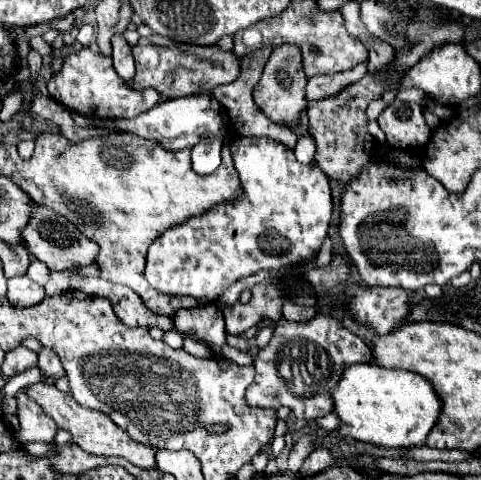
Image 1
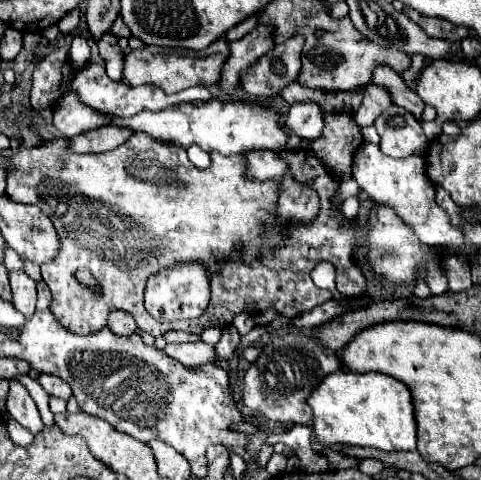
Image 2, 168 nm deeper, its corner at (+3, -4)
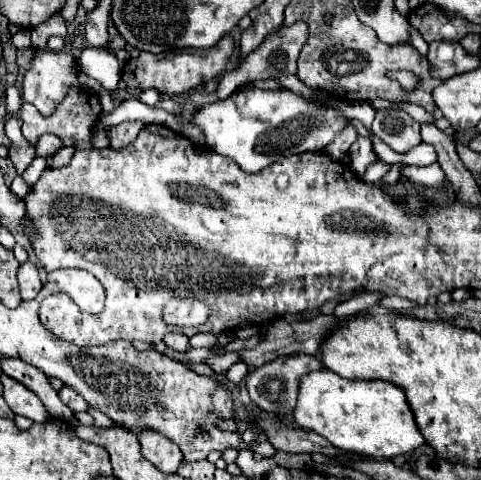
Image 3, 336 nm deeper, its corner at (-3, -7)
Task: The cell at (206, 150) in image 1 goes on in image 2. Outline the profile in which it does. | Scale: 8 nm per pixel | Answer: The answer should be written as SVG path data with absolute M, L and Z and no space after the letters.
M192 144L190 148L188 148L188 158L190 158L190 162L196 166L196 168L206 168L208 164L210 164L210 154L208 152L204 152L200 146L196 146L196 144Z

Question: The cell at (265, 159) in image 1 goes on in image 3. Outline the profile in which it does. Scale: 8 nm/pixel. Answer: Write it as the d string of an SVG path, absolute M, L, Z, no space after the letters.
M174 297L164 307L164 321L176 327L198 327L206 323L210 315L210 307L204 301L180 301Z

